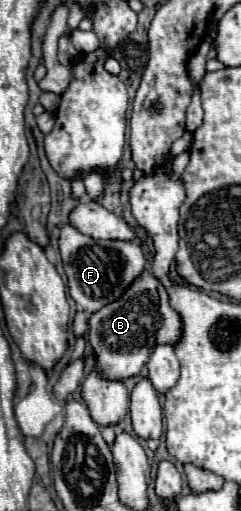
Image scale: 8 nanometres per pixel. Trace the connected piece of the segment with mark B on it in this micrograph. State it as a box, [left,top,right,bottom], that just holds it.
[89,270,181,380]

